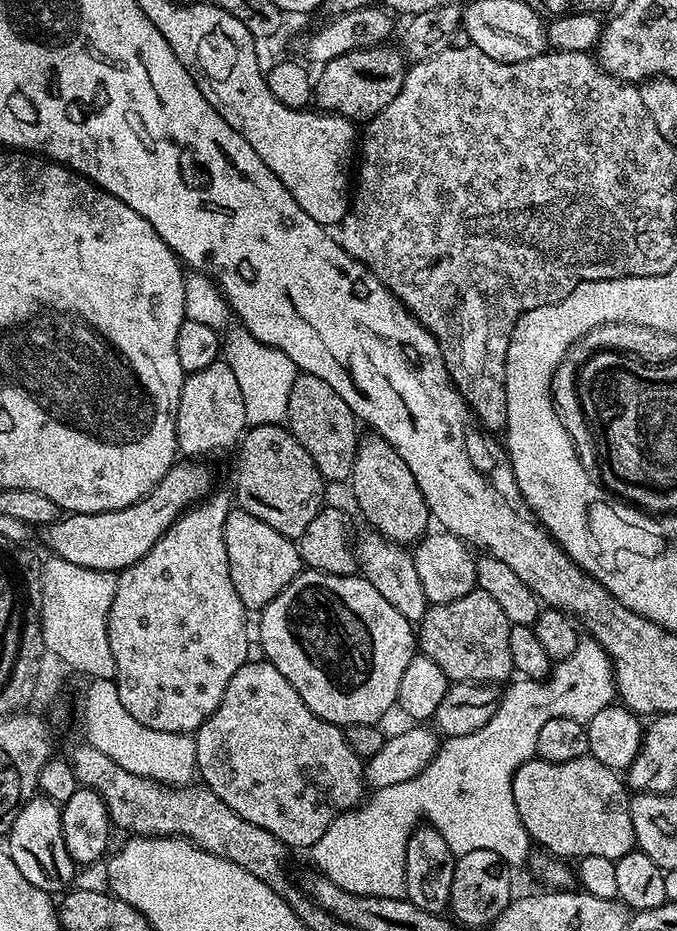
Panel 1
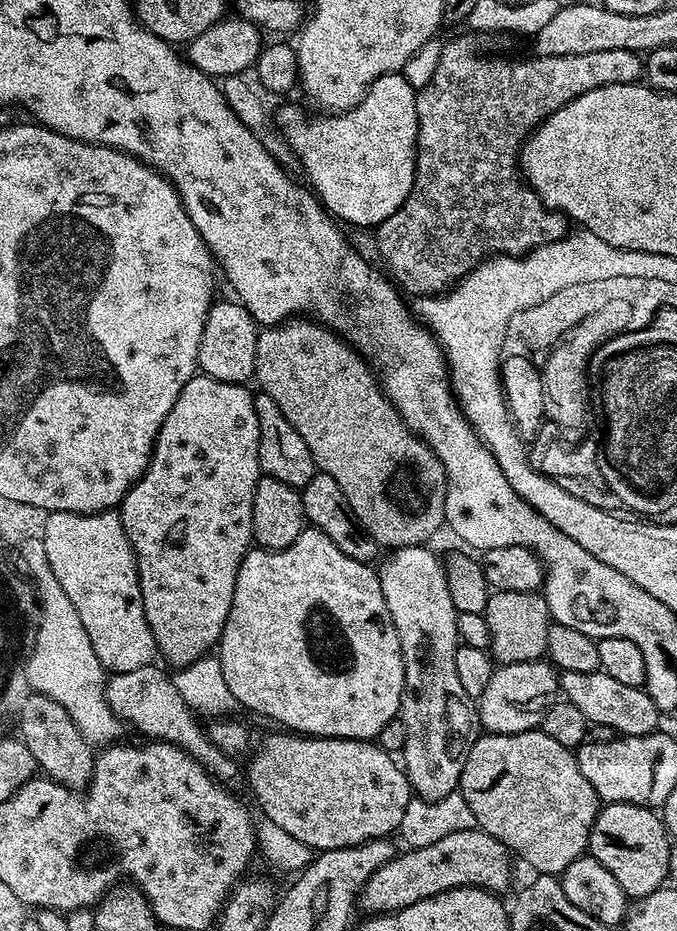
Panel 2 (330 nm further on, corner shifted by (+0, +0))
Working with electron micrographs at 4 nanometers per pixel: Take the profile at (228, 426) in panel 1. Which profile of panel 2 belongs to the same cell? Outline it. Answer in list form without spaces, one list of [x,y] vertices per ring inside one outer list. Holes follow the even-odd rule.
[[[203,374],[193,376],[186,386],[182,386],[182,394],[178,394],[178,402],[166,414],[166,422],[156,435],[156,447],[152,450],[152,459],[148,461],[148,468],[144,475],[133,484],[124,499],[118,505],[118,511],[122,518],[122,526],[126,530],[126,538],[132,547],[132,553],[136,556],[136,569],[140,579],[142,590],[142,602],[146,622],[156,639],[156,647],[159,655],[173,660],[173,665],[183,666],[199,656],[205,655],[211,646],[219,645],[220,635],[226,626],[226,618],[230,614],[230,606],[234,602],[234,586],[238,578],[238,570],[242,566],[245,554],[253,547],[252,538],[252,507],[254,506],[254,490],[262,475],[260,471],[260,459],[258,458],[258,438],[260,437],[260,419],[256,413],[256,402],[253,393],[247,392],[244,384],[231,384],[215,380]]]

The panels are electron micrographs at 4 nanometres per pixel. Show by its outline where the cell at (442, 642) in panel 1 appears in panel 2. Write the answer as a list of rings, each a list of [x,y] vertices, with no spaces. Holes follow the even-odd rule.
[[[493,591],[483,612],[486,626],[489,627],[490,655],[497,665],[517,664],[539,660],[547,653],[546,634],[550,617],[548,603],[539,591],[502,592]]]

